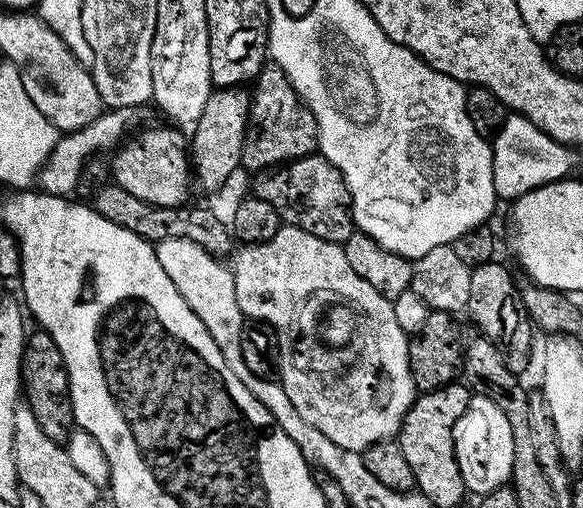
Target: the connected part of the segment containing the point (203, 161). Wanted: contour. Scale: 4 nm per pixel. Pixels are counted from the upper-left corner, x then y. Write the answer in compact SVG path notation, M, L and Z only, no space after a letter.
M217 87L212 90L199 115L193 133L191 161L195 166L195 181L205 189L217 189L236 169L242 168L241 152L249 128L251 93L245 87Z

